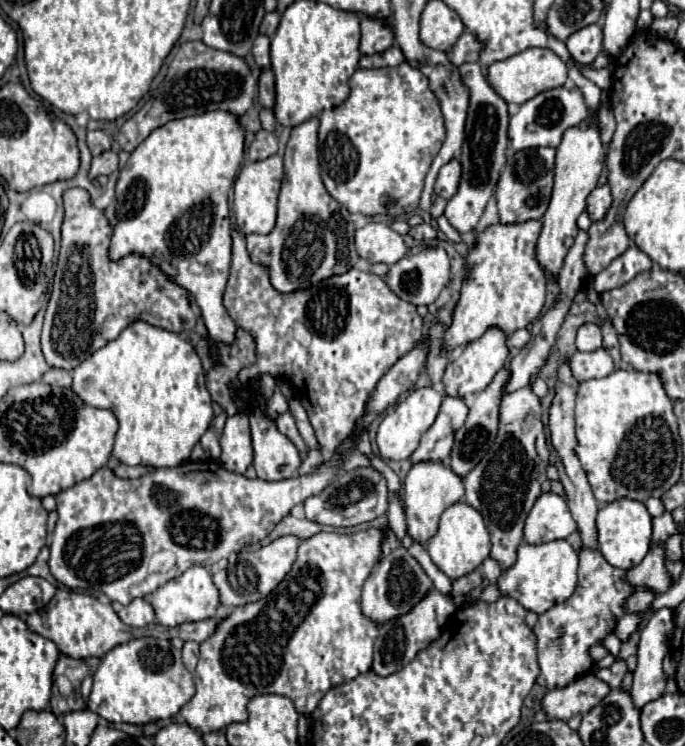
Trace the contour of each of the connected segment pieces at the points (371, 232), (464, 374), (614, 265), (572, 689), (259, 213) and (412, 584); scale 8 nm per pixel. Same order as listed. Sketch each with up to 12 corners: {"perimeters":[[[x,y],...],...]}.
{"perimeters":[[[388,223],[356,231],[368,263],[392,265],[408,247]],[[488,329],[446,367],[446,395],[486,389],[508,357],[506,335]],[[632,245],[594,277],[598,293],[650,271],[650,257]],[[586,673],[564,689],[548,691],[548,719],[568,721],[594,709],[610,689]],[[280,155],[248,163],[234,183],[244,235],[268,235],[284,165]],[[386,529],[362,589],[376,625],[412,611],[434,585]]]}

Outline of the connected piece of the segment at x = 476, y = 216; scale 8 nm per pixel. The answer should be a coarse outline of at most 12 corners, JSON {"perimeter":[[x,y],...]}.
{"perimeter":[[478,63],[470,89],[462,177],[446,219],[478,227],[508,149],[508,105]]}

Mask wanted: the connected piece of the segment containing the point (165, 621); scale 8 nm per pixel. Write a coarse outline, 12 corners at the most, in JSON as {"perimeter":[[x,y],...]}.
{"perimeter":[[190,567],[150,595],[156,623],[176,627],[216,615],[218,589]]}

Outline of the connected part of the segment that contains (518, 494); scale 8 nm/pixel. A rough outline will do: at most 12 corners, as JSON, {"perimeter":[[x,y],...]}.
{"perimeter":[[506,395],[494,445],[464,477],[490,557],[514,565],[550,451],[540,399]]}

